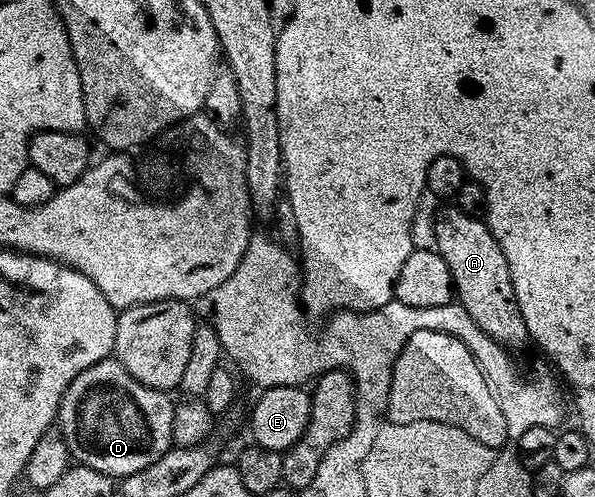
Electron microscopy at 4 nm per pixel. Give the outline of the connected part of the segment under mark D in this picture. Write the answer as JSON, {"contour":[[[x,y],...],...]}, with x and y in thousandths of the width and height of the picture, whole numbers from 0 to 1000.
{"contour":[[[185,716],[166,732],[153,732],[153,740],[133,748],[133,757],[119,765],[96,823],[94,855],[106,885],[113,885],[118,924],[124,932],[160,942],[192,966],[212,962],[220,950],[234,950],[234,942],[247,942],[247,934],[267,926],[267,918],[291,897],[287,853],[294,809],[284,801],[289,799],[279,787],[255,785],[220,759],[195,718]]]}

